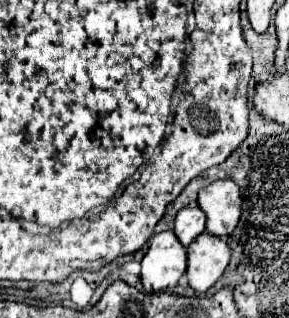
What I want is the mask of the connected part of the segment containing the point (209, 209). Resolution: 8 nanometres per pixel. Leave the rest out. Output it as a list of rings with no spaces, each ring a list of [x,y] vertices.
[[[216,180],[208,184],[200,190],[198,204],[208,218],[206,232],[214,236],[228,236],[238,226],[242,216],[242,196],[236,182]]]

